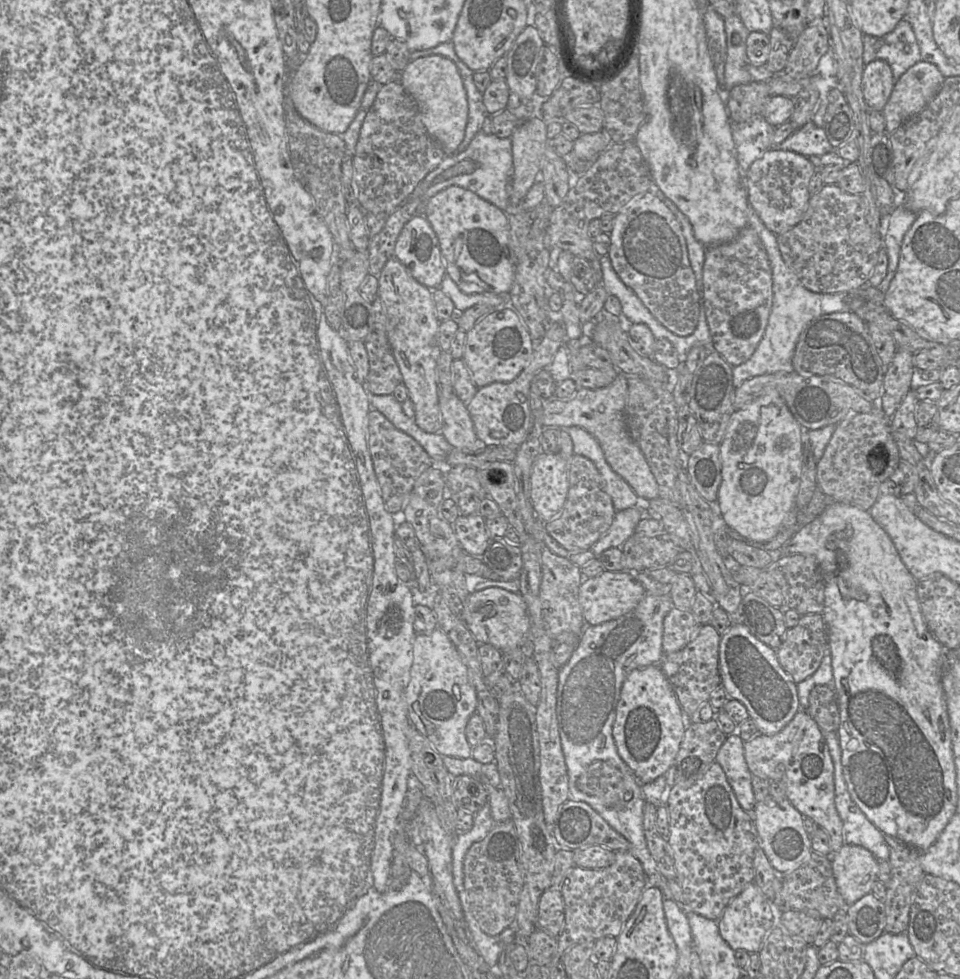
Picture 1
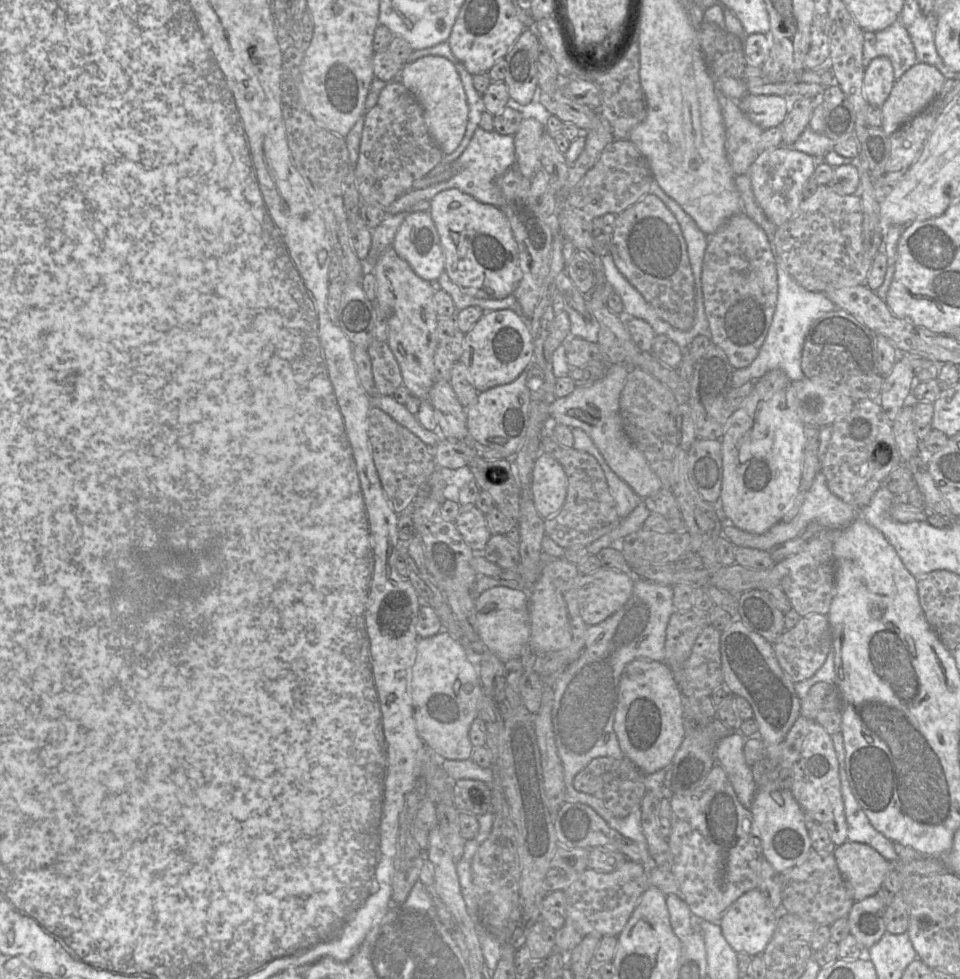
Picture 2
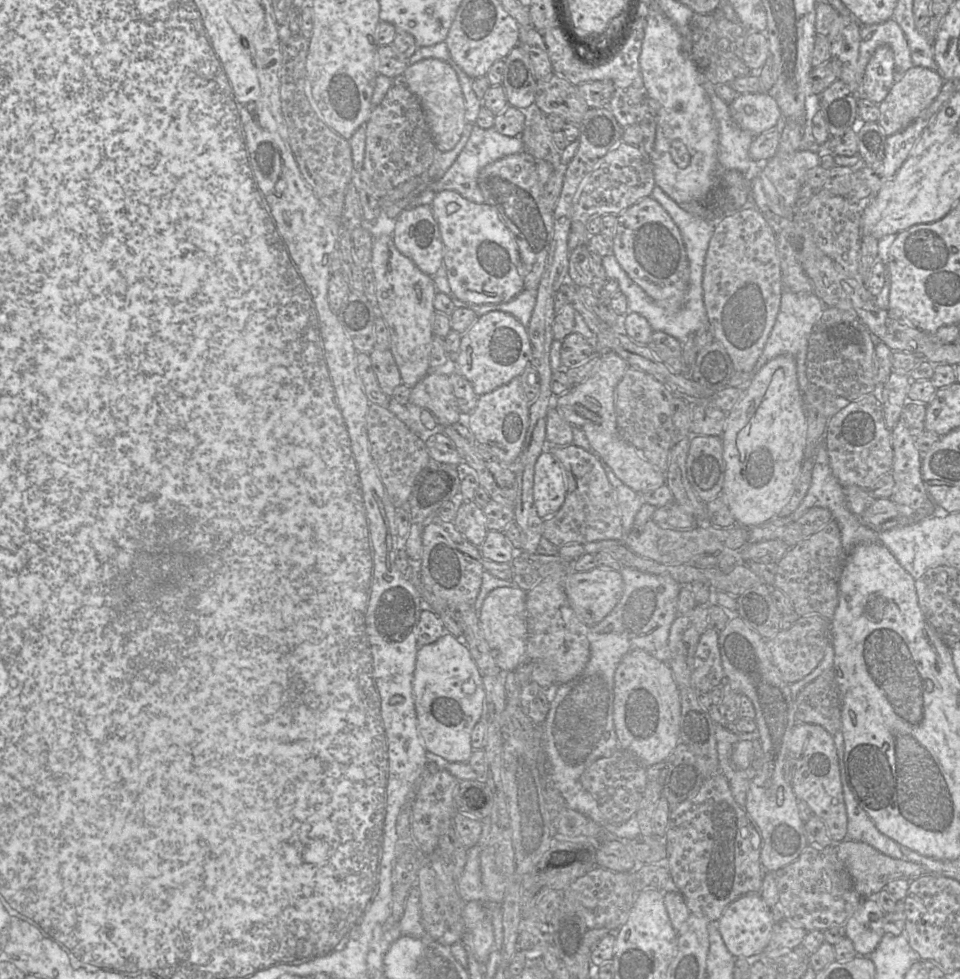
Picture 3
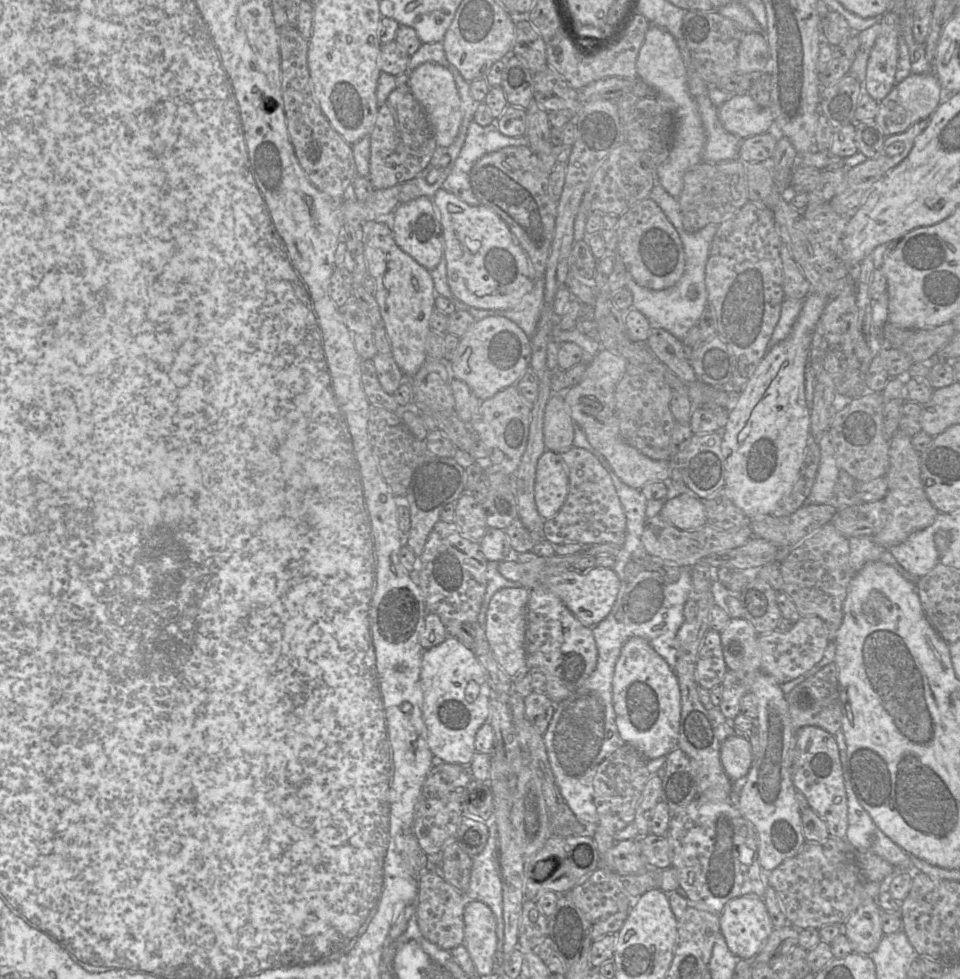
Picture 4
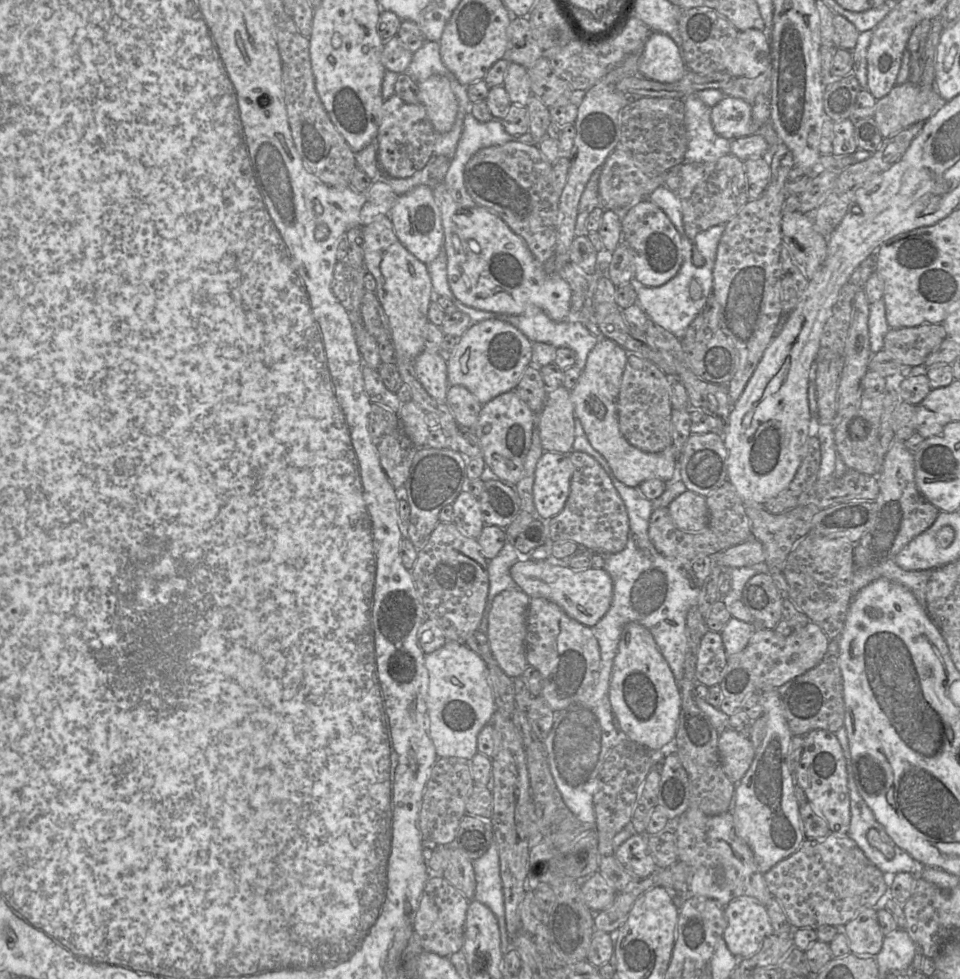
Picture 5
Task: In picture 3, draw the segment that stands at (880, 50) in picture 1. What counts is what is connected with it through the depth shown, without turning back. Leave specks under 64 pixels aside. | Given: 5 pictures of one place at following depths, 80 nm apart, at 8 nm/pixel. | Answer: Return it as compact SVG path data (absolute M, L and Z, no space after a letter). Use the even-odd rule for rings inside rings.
M894 18L879 24L861 26L860 38L857 67L861 78L874 51L881 45L888 45L894 53L894 82L899 81L914 66L904 32Z

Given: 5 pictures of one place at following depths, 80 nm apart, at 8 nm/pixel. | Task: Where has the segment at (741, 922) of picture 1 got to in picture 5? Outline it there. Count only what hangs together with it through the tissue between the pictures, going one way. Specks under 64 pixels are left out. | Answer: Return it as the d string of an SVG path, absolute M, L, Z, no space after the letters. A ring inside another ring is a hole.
M740 896L732 899L724 906L726 926L722 938L729 951L739 959L754 955L762 946L766 937L773 933L766 905L758 899L749 896Z

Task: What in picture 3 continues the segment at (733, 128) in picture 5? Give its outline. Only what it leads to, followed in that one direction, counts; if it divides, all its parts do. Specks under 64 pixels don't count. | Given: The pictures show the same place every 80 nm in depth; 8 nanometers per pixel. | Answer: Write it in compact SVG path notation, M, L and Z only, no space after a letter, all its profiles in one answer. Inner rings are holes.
M769 93L739 94L729 108L734 121L753 135L780 127L784 119L776 100Z

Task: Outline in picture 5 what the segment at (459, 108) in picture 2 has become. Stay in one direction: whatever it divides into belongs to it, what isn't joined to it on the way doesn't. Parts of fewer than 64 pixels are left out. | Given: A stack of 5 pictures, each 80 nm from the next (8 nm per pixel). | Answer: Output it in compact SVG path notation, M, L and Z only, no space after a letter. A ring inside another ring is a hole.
M438 74L418 83L419 102L425 107L437 134L449 132L456 120L458 102L449 80Z

